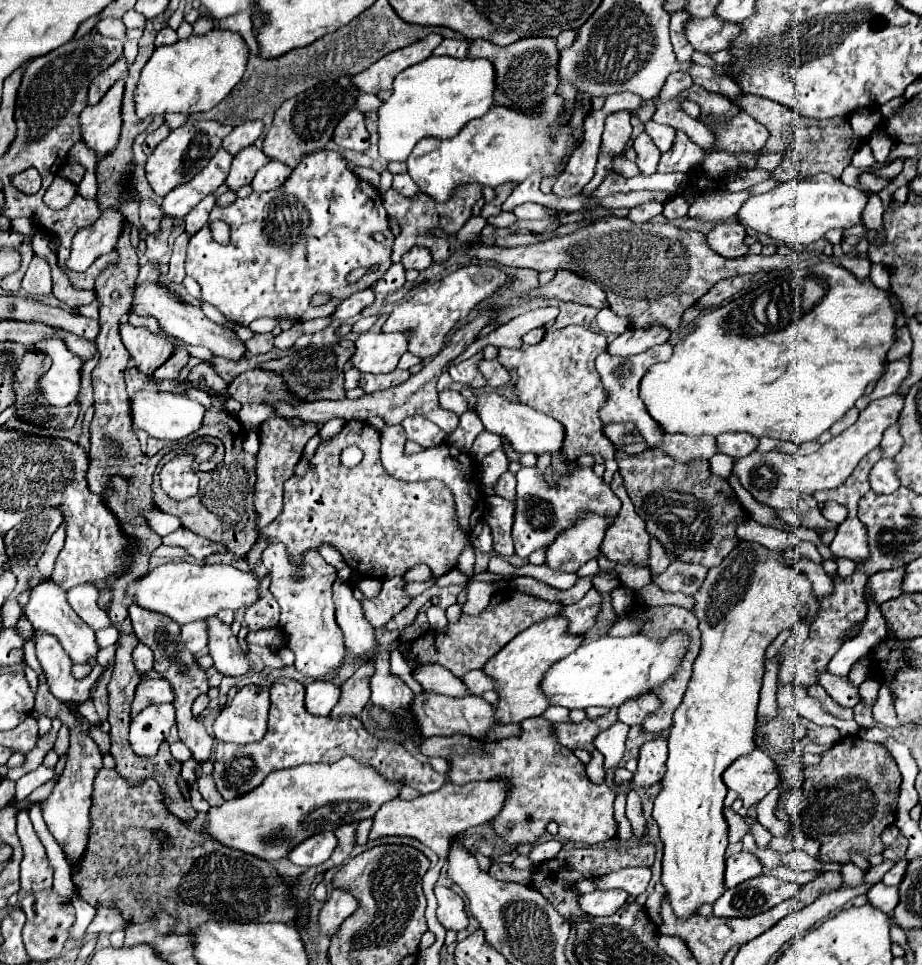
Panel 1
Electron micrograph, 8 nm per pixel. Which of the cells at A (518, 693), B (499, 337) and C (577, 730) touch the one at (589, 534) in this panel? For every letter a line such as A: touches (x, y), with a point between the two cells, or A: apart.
A: apart
B: apart
C: apart

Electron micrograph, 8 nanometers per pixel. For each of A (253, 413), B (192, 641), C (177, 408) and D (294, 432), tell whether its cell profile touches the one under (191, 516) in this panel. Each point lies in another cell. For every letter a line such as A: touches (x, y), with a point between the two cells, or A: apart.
A: touches (240, 422)
B: apart
C: touches (202, 419)
D: touches (253, 493)

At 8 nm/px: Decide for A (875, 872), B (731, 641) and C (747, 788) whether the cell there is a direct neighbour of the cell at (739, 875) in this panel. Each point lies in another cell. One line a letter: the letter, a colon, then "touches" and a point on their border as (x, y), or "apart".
A: apart
B: touches (724, 873)
C: apart

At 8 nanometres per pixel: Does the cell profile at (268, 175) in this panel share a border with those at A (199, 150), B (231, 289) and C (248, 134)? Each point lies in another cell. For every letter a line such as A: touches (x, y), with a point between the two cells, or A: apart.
A: apart
B: touches (276, 187)
C: apart

